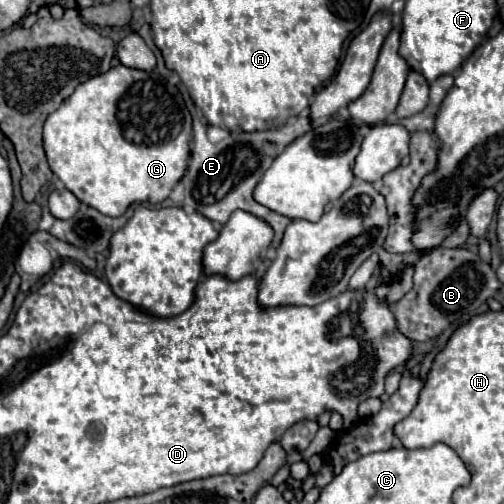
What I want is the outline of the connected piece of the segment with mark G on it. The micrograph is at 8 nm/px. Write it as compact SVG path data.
M125 65L111 67L107 73L87 79L43 125L43 145L51 171L81 203L109 217L123 215L131 203L155 205L165 201L187 171L189 141L191 115L177 87L163 81L157 73Z

